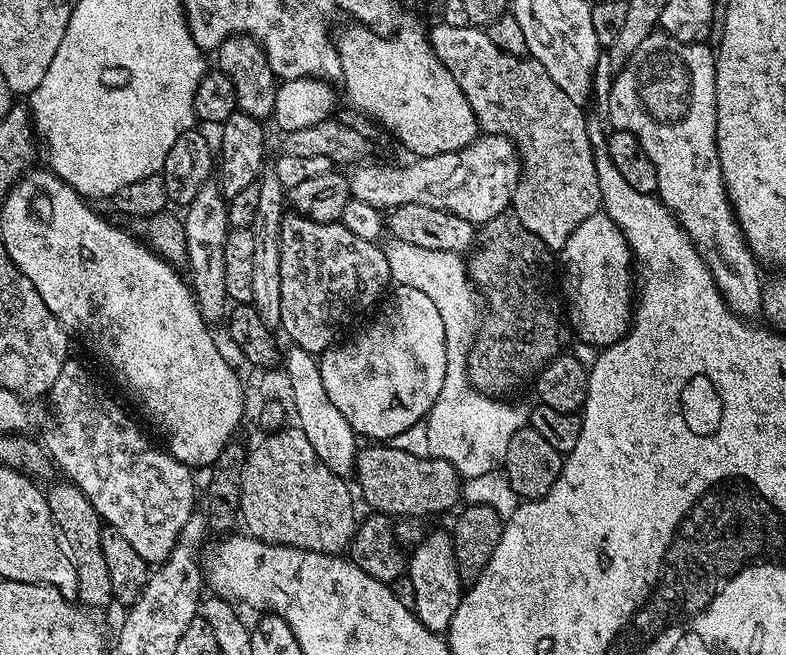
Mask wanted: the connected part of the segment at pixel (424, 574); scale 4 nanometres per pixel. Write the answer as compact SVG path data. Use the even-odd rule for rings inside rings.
M429 533L414 547L406 574L414 587L413 611L417 618L431 632L445 633L449 622L453 620L464 590L458 578L457 564L453 558L453 544L449 533Z

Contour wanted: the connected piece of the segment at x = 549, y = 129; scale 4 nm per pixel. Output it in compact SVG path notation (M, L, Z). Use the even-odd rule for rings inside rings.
M487 31L476 36L476 48L472 52L460 52L460 60L452 60L446 70L454 74L454 82L466 94L466 102L470 102L470 110L474 110L477 125L485 133L504 133L516 141L522 157L520 181L512 195L511 211L545 246L545 249L562 250L566 246L566 238L586 222L586 218L597 215L601 211L598 176L592 158L592 144L588 141L588 124L580 113L581 105L570 99L564 91L546 74L544 67L531 58L507 56L494 42L490 42Z

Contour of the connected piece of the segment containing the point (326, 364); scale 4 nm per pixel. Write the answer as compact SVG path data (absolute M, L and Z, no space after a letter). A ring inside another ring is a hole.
M396 284L396 293L387 297L384 320L372 320L364 332L344 345L328 348L319 357L322 386L326 386L326 398L345 422L352 427L357 437L369 436L372 442L388 442L392 437L402 434L408 427L421 423L434 406L446 378L446 348L444 327L430 298L422 290Z

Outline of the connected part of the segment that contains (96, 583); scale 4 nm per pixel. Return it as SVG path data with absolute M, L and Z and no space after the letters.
M71 482L63 483L52 484L49 488L46 488L46 497L52 521L56 523L57 529L62 533L63 539L66 541L67 551L71 555L72 563L78 574L79 599L92 604L102 604L111 596L114 596L114 589L110 582L110 576L100 546L102 521L81 488L76 487Z

